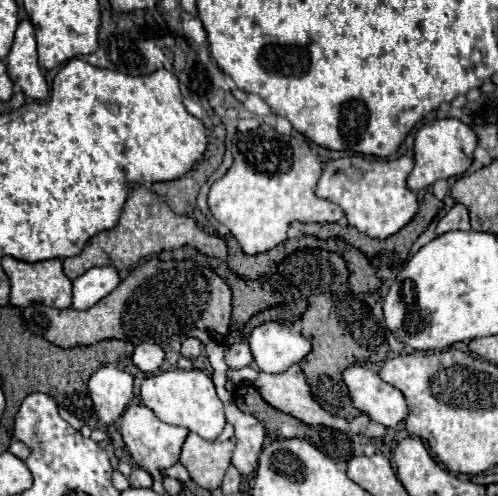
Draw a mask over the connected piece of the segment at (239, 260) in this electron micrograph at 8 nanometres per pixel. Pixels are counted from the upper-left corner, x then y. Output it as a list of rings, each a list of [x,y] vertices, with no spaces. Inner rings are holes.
[[[232,234],[224,236],[226,244],[228,244],[228,268],[238,274],[240,278],[256,280],[268,273],[275,273],[277,265],[267,265],[268,255],[260,253],[253,256],[248,256],[242,252],[242,248],[238,246],[236,238]]]

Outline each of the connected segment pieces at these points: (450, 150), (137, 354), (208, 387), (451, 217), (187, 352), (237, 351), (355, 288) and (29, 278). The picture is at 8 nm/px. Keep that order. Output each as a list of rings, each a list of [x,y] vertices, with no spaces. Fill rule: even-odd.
[[[446,118],[446,120],[436,120],[432,124],[422,126],[416,132],[416,142],[414,142],[414,170],[408,176],[408,188],[412,192],[418,192],[422,188],[432,186],[440,178],[452,178],[452,176],[462,176],[470,164],[474,150],[478,146],[478,134],[464,122],[456,118]]]
[[[142,342],[140,346],[136,346],[134,354],[132,354],[134,364],[142,370],[142,372],[156,372],[160,368],[160,364],[164,362],[164,350],[158,344],[148,344]]]
[[[200,368],[192,370],[170,370],[162,372],[158,376],[150,376],[142,382],[142,402],[166,424],[184,426],[190,432],[196,432],[198,436],[206,440],[214,440],[222,434],[226,426],[224,416],[224,404],[216,394],[214,382],[210,376],[204,374]]]
[[[456,204],[444,218],[440,218],[436,234],[444,234],[450,230],[470,230],[468,208],[464,204]]]
[[[188,338],[182,342],[182,356],[190,358],[190,360],[198,358],[200,350],[202,350],[202,342],[198,338]]]
[[[236,342],[232,346],[226,348],[224,352],[224,360],[228,364],[228,368],[232,370],[240,370],[240,368],[246,368],[252,364],[252,352],[250,352],[250,346],[248,342]]]
[[[342,238],[324,240],[324,246],[326,246],[326,250],[328,249],[330,252],[336,252],[336,254],[344,256],[344,260],[348,264],[348,270],[350,270],[348,282],[350,282],[350,290],[352,292],[356,292],[356,294],[376,292],[380,288],[382,280],[376,276],[374,266],[368,262],[368,258],[358,248],[350,246]]]
[[[10,256],[2,258],[4,272],[10,278],[10,304],[18,308],[26,308],[32,302],[40,302],[46,306],[54,306],[58,310],[66,310],[72,306],[72,282],[62,272],[62,260],[44,260],[44,262],[22,262]]]

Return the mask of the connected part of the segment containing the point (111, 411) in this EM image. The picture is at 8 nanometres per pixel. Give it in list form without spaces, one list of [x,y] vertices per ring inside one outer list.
[[[102,366],[88,380],[88,392],[100,420],[112,424],[122,416],[132,400],[134,376],[116,366]]]

